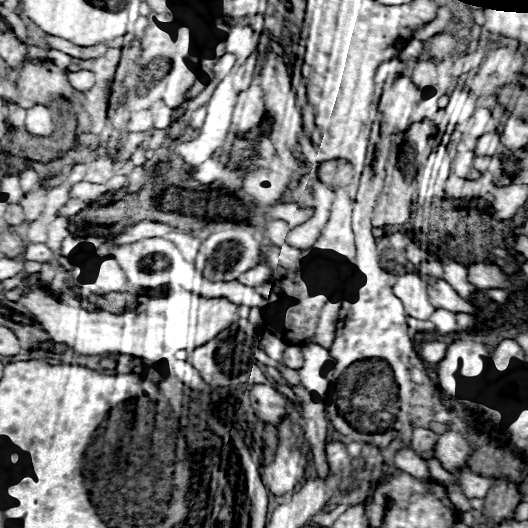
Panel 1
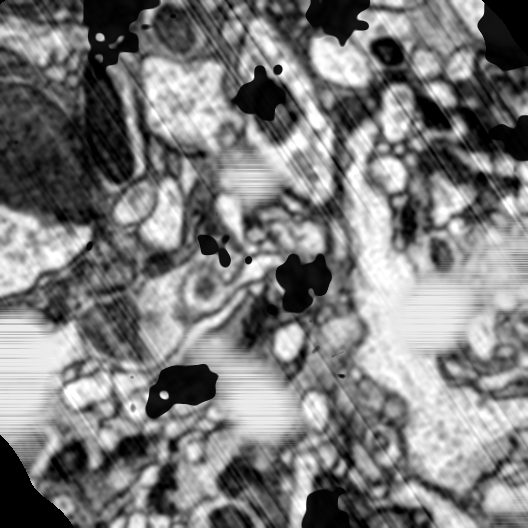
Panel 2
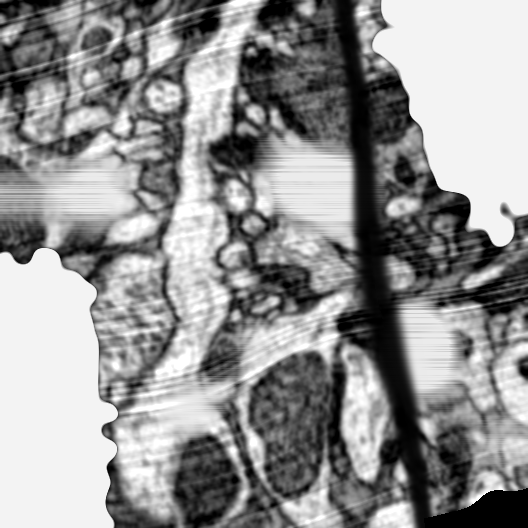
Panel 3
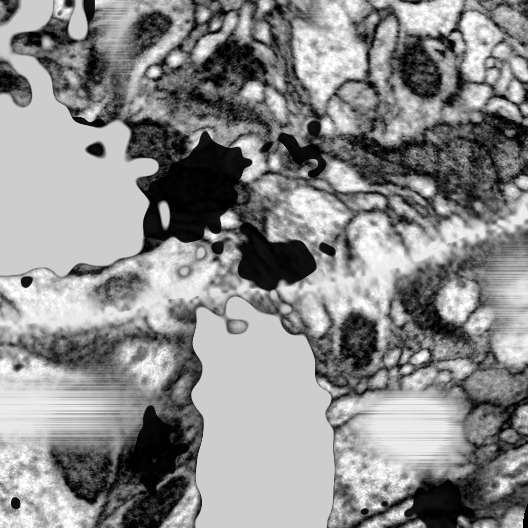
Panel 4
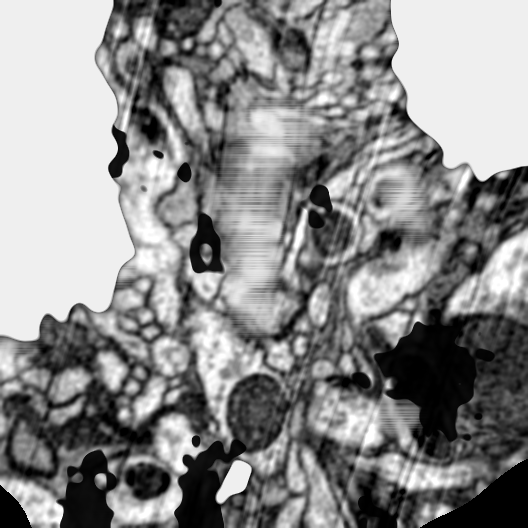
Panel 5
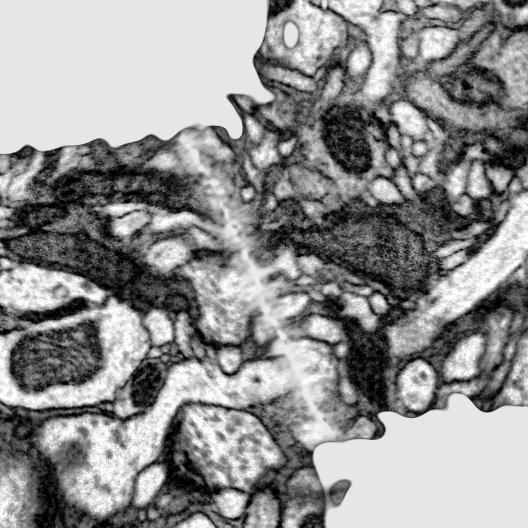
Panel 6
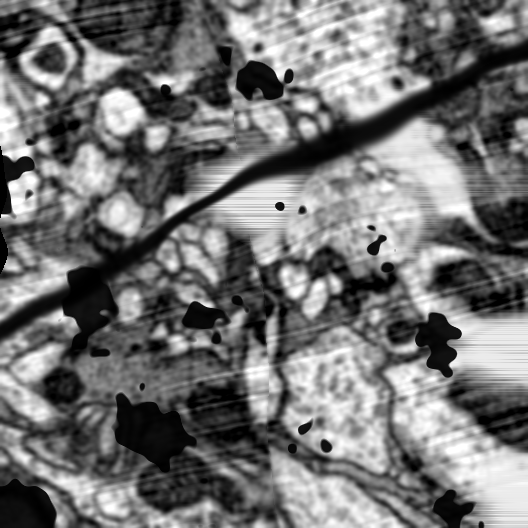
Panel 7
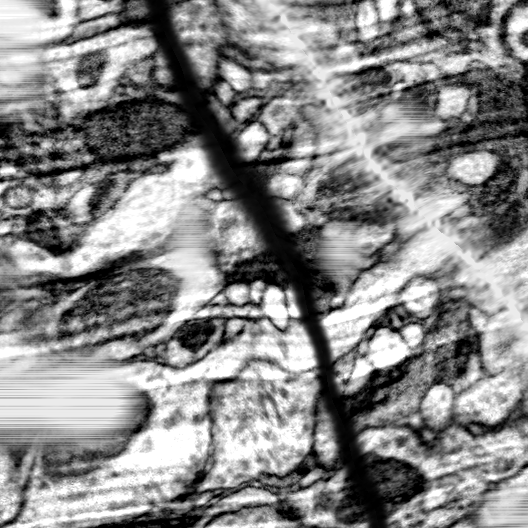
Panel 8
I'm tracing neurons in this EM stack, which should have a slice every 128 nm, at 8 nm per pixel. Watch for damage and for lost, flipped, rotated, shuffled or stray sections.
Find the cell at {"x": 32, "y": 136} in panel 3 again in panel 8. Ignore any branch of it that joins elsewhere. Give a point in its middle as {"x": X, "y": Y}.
{"x": 488, "y": 402}

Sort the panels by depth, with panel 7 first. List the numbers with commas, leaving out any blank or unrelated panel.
7, 8, 3, 6, 4, 1, 5, 2

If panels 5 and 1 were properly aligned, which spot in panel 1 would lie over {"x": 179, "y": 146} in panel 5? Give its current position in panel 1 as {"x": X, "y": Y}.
{"x": 304, "y": 99}

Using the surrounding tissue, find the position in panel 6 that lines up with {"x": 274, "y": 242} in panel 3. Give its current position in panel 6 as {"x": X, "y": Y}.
{"x": 232, "y": 313}

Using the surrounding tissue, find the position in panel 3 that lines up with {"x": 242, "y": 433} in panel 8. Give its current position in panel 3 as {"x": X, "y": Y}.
{"x": 122, "y": 349}

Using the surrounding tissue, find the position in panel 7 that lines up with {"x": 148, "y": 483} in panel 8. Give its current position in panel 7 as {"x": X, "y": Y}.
{"x": 451, "y": 459}

